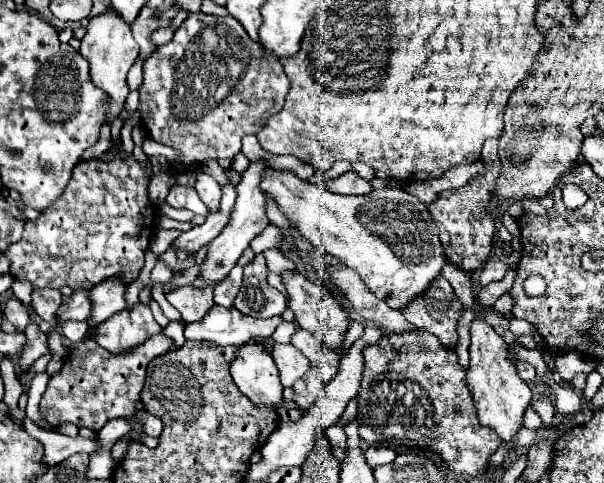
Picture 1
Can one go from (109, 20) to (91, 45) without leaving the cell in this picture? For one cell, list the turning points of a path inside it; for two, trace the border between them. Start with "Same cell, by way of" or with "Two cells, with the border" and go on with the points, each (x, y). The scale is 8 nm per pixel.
Same cell, by way of (95, 47)

